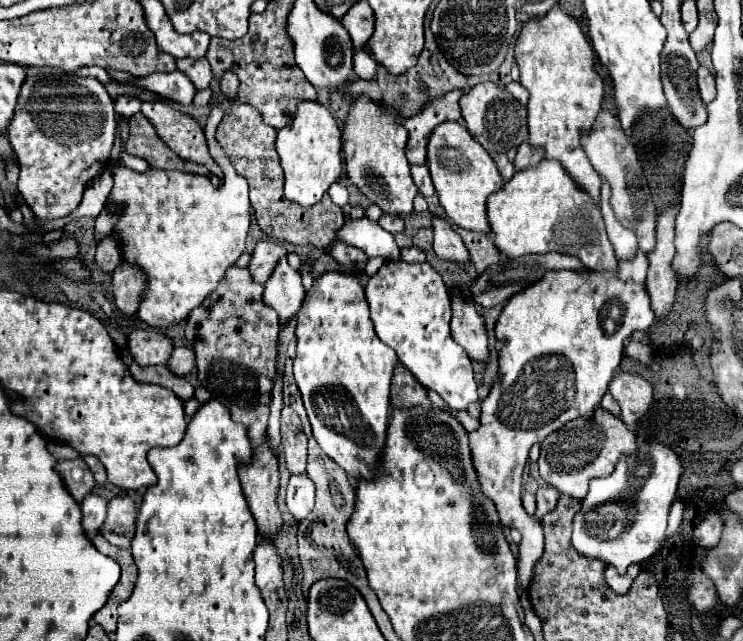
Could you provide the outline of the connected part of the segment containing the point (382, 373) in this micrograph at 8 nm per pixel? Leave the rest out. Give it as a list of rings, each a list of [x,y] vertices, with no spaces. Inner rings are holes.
[[[323,273],[307,291],[305,303],[299,309],[299,323],[295,335],[297,357],[293,373],[313,427],[313,437],[317,439],[325,455],[329,455],[355,481],[359,481],[361,477],[373,479],[381,465],[379,457],[383,455],[383,447],[387,441],[387,423],[391,415],[389,385],[393,377],[393,367],[397,365],[397,355],[375,335],[365,291],[359,279],[351,273]]]

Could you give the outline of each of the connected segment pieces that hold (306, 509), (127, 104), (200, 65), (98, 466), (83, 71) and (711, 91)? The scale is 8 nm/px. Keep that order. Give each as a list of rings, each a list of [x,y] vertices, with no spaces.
[[[291,475],[285,503],[297,523],[311,513],[315,503],[315,487],[311,485],[311,479],[307,475]]]
[[[119,97],[115,103],[115,113],[119,119],[129,119],[139,109],[141,109],[141,101],[133,99],[133,97]]]
[[[177,59],[177,69],[183,71],[187,75],[187,79],[191,79],[191,83],[195,85],[197,91],[203,91],[209,87],[213,73],[211,73],[211,65],[207,63],[207,59]]]
[[[85,455],[83,459],[92,471],[96,483],[98,485],[104,485],[107,482],[107,474],[102,463],[92,455]]]
[[[81,67],[81,69],[75,71],[75,75],[79,75],[79,77],[93,77],[93,79],[99,79],[103,85],[115,81],[115,79],[113,79],[105,69],[101,69],[101,67]]]
[[[707,67],[697,69],[697,83],[703,103],[711,103],[711,99],[715,99],[715,77]]]

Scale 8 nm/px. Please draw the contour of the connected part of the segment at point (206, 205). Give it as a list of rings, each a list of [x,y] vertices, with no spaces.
[[[121,139],[115,141],[111,151],[115,187],[109,203],[125,205],[113,231],[121,235],[123,259],[139,265],[147,273],[149,289],[143,293],[137,317],[151,327],[165,329],[183,321],[191,309],[199,307],[217,289],[225,271],[245,251],[245,237],[251,223],[249,185],[235,173],[217,141],[213,139],[209,145],[215,163],[225,175],[221,187],[213,187],[205,175],[163,169],[137,173],[123,167],[119,165]]]

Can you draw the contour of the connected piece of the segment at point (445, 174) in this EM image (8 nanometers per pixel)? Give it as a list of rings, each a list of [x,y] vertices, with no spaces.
[[[441,123],[429,139],[429,153],[427,153],[427,165],[431,169],[433,185],[439,195],[441,207],[445,209],[445,215],[451,223],[455,223],[461,229],[467,231],[479,231],[479,233],[491,233],[491,225],[487,219],[487,197],[503,187],[503,177],[499,175],[493,159],[489,153],[475,143],[475,139],[469,135],[469,131],[459,123]]]

